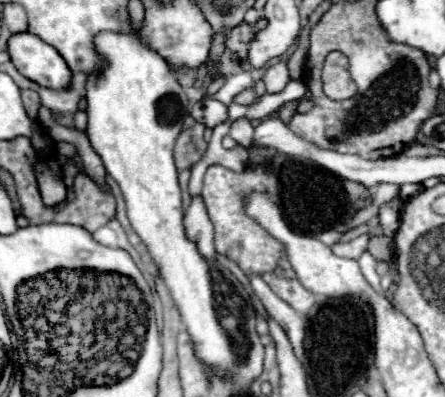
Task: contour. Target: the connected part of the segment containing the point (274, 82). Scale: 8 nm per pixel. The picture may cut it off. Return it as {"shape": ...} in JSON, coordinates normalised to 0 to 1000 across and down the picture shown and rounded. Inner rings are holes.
{"shape":[[[625,154],[625,159],[607,164],[607,169],[593,179],[593,194],[589,194],[589,199],[593,199],[593,214],[598,214],[598,229],[602,229],[602,234],[625,234],[625,229],[634,229],[634,224],[647,214],[647,204],[652,204],[643,159],[638,159],[638,154]]]}

